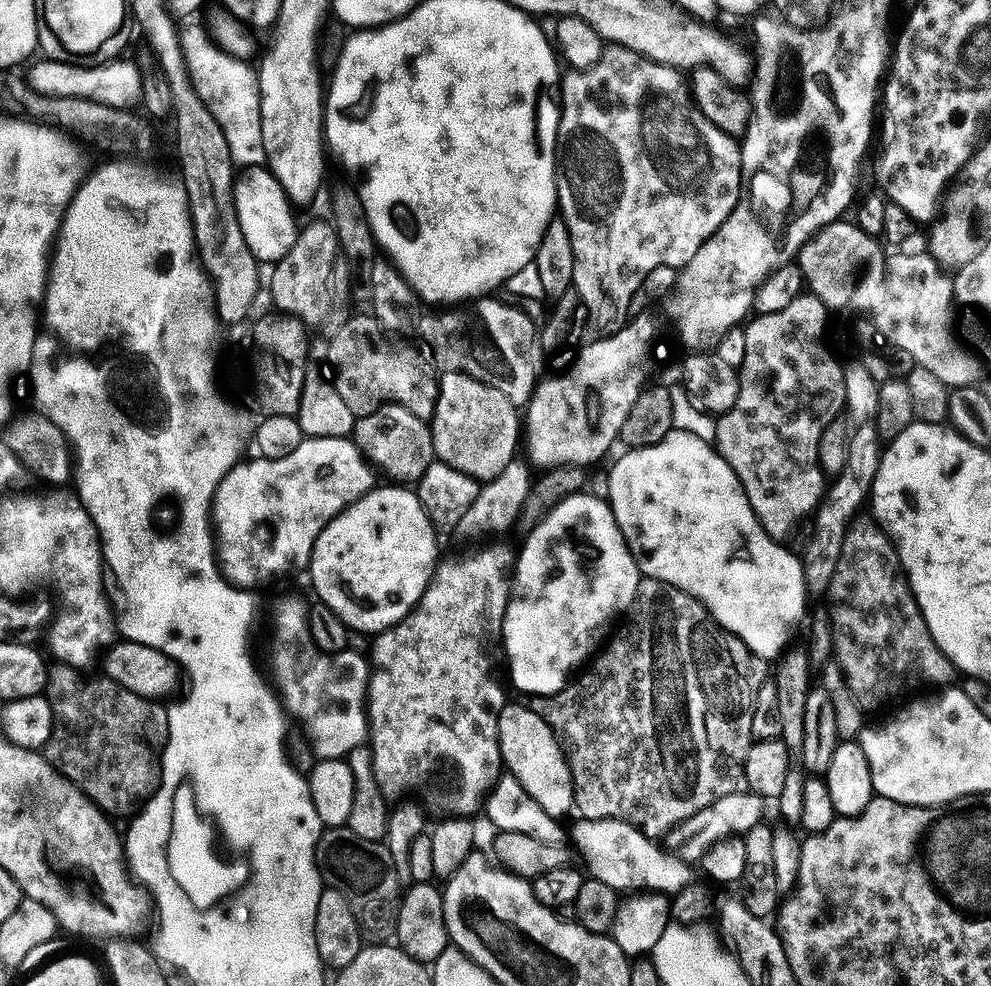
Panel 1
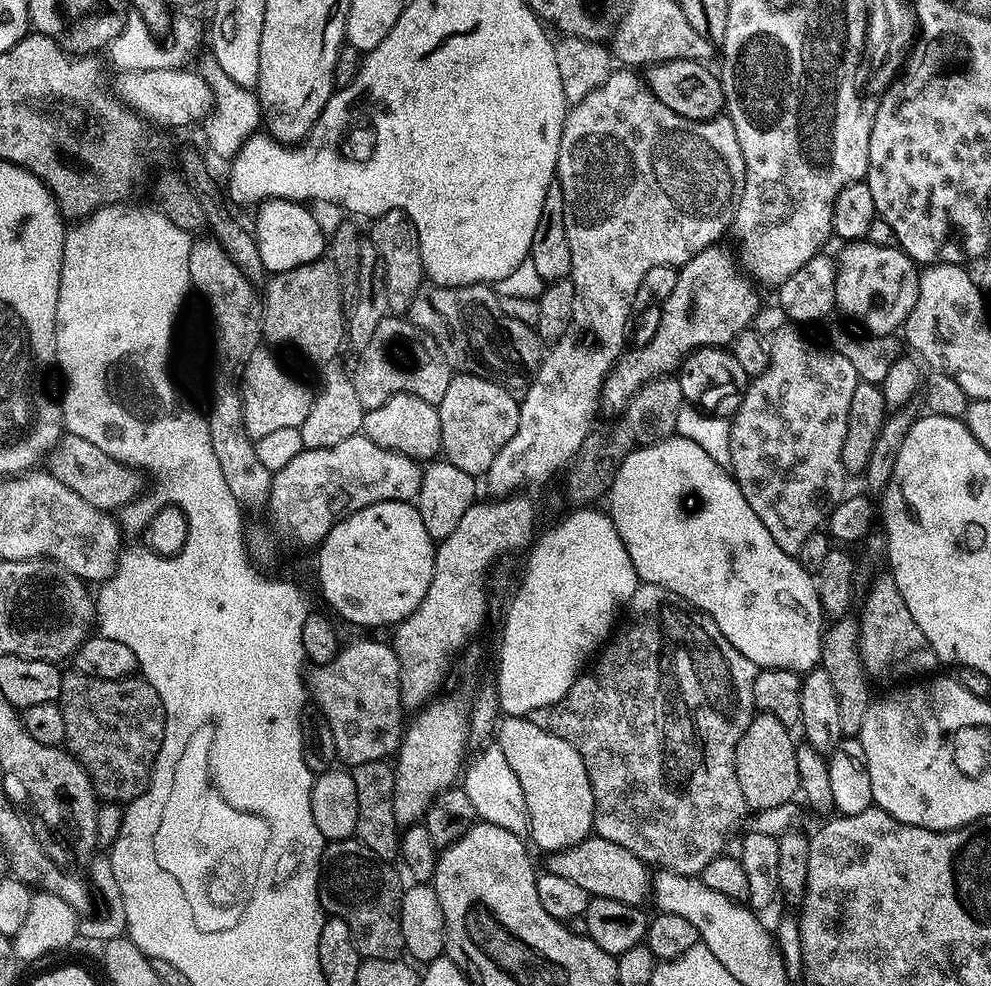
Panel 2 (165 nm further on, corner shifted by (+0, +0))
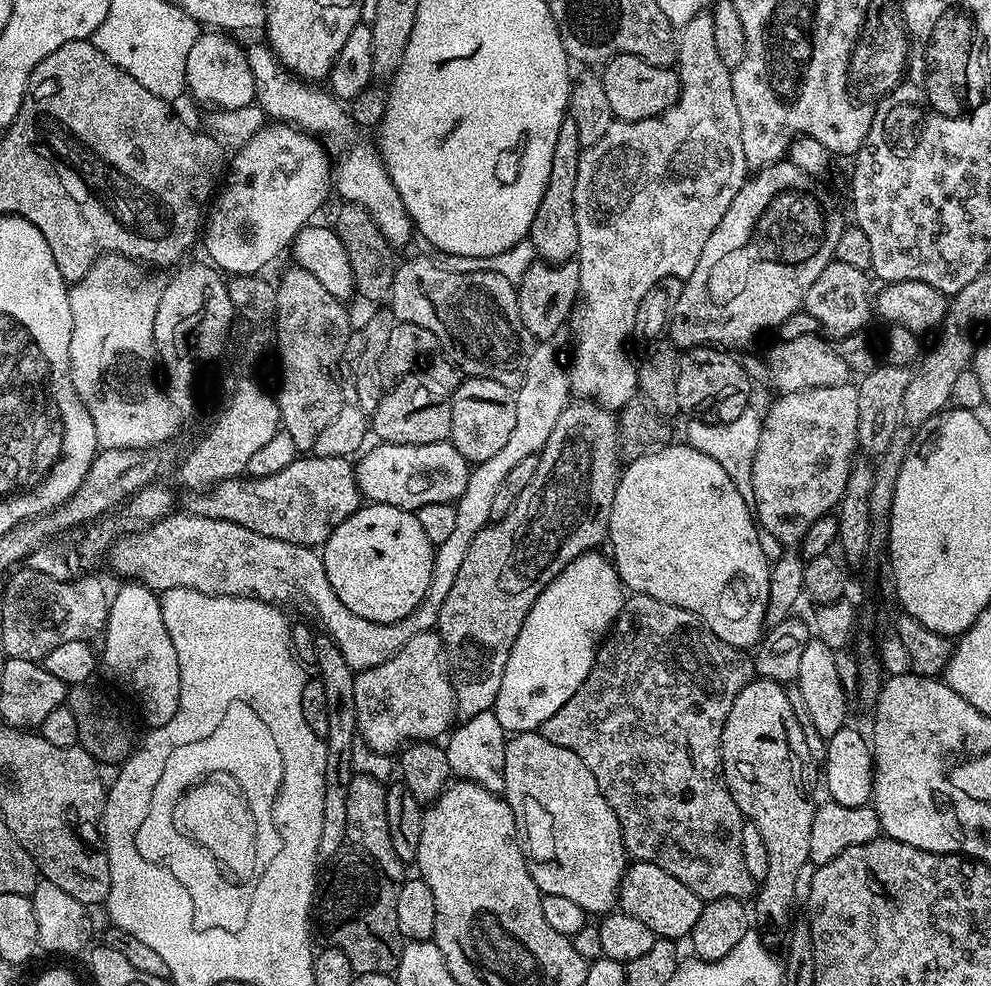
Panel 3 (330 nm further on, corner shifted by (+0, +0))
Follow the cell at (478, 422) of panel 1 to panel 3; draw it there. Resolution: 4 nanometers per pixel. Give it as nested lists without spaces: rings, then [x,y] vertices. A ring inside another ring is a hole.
[[[490,378],[465,379],[452,392],[452,430],[450,443],[469,462],[494,458],[506,446],[516,421],[516,398],[513,389]]]

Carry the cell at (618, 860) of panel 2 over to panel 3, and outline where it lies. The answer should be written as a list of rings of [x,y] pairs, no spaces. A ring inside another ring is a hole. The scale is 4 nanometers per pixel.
[[[637,860],[629,863],[620,883],[618,897],[619,911],[630,914],[630,918],[639,918],[643,924],[658,938],[680,942],[680,939],[691,937],[694,926],[702,914],[705,901],[700,899],[690,886],[678,882],[674,874],[666,874],[662,866],[654,866],[650,862]]]

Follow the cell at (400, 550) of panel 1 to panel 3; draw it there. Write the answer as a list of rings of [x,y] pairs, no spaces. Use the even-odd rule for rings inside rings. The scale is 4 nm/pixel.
[[[365,503],[330,538],[322,545],[326,578],[330,578],[330,586],[338,598],[342,598],[342,606],[346,610],[354,610],[358,618],[366,618],[370,622],[393,624],[406,614],[415,610],[432,581],[432,557],[434,546],[426,538],[426,530],[422,530],[422,522],[415,511],[398,506]]]

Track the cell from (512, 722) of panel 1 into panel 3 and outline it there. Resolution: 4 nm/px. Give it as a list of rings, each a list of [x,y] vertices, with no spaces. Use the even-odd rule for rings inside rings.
[[[539,731],[515,733],[505,743],[504,749],[506,750],[506,766],[504,767],[504,790],[502,795],[508,801],[508,805],[512,807],[512,813],[516,815],[518,831],[522,837],[524,850],[528,857],[530,878],[534,878],[540,893],[546,896],[559,894],[562,898],[570,898],[573,902],[578,902],[578,906],[582,906],[582,910],[589,914],[595,914],[595,912],[607,914],[613,911],[618,904],[620,883],[624,877],[624,871],[628,869],[630,857],[627,850],[624,849],[622,826],[618,822],[610,802],[606,802],[602,790],[598,790],[598,782],[594,778],[594,774],[590,774],[590,769],[587,768],[586,762],[582,762],[582,758],[578,758],[578,754],[574,754],[574,750],[566,750],[566,746],[554,746],[554,742],[550,742],[545,736],[540,735]]]

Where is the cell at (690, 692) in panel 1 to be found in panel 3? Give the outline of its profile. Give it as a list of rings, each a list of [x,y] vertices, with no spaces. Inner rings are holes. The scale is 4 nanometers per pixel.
[[[629,595],[625,599],[619,618],[612,625],[612,631],[608,633],[600,646],[600,651],[596,653],[596,661],[590,674],[586,674],[586,682],[582,682],[582,686],[578,686],[570,702],[566,702],[566,706],[562,706],[558,714],[546,718],[546,722],[542,722],[538,730],[540,735],[554,742],[554,746],[566,746],[566,750],[574,750],[574,754],[578,754],[578,758],[586,762],[590,774],[594,774],[598,782],[598,790],[602,790],[606,802],[610,802],[622,826],[624,849],[627,850],[629,857],[633,861],[641,860],[654,866],[662,866],[666,874],[674,874],[678,882],[690,886],[690,890],[694,890],[694,894],[698,894],[705,902],[727,896],[747,901],[758,892],[758,881],[750,874],[750,870],[746,870],[746,858],[742,858],[742,826],[746,821],[738,810],[727,784],[724,783],[724,773],[720,766],[720,739],[724,723],[730,714],[730,706],[734,706],[734,698],[738,698],[740,691],[754,678],[753,661],[749,657],[747,660],[744,656],[747,655],[741,649],[732,648],[726,642],[722,642],[722,638],[713,634],[690,610],[670,606],[670,602],[658,602],[658,598]]]

